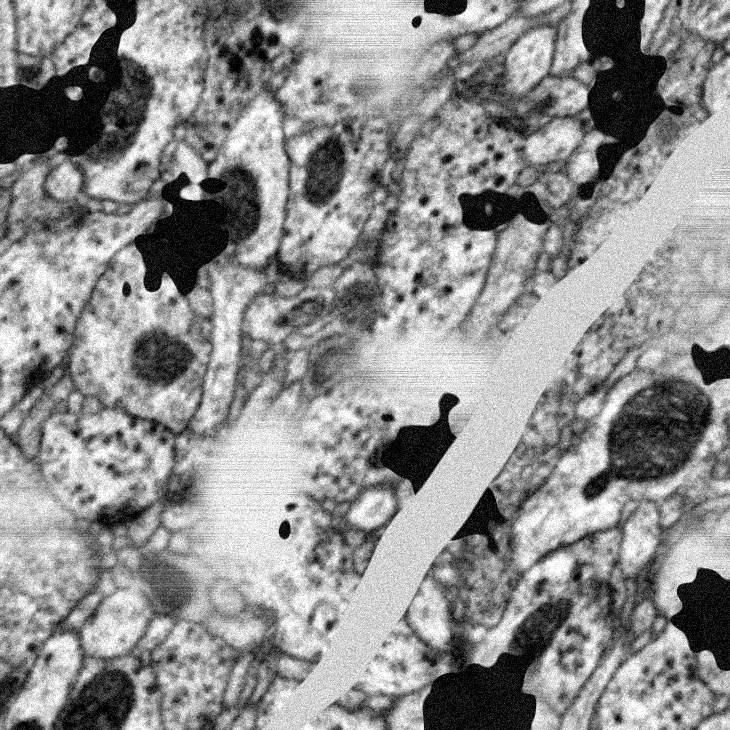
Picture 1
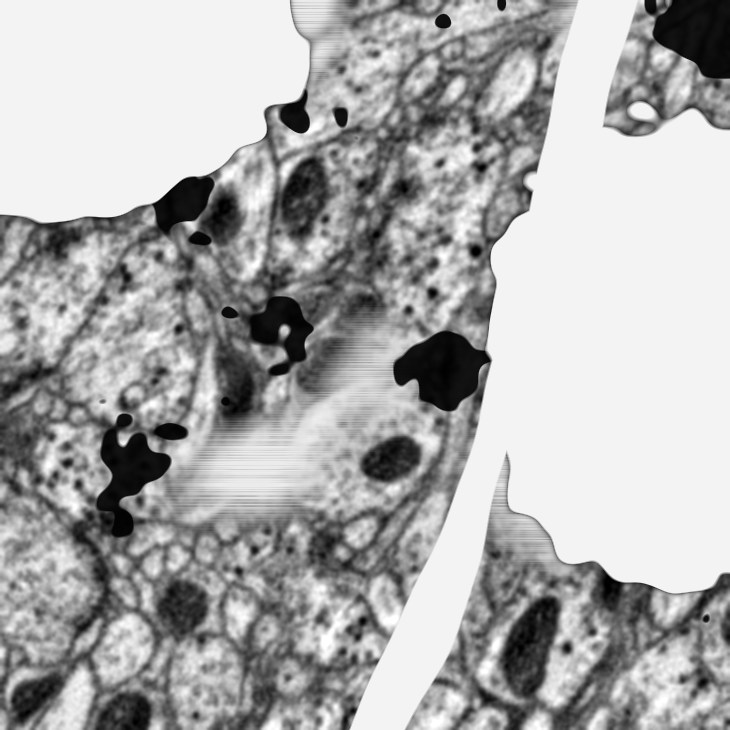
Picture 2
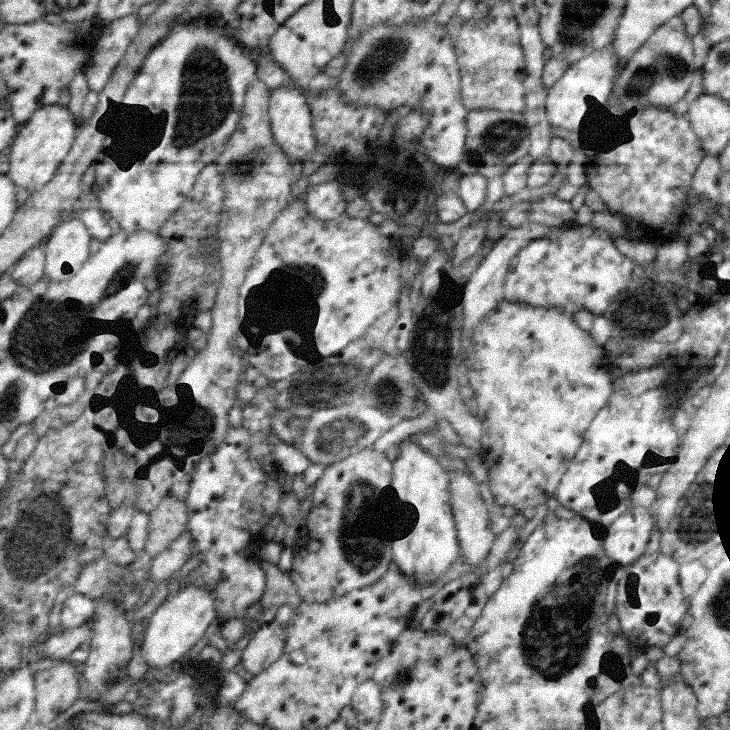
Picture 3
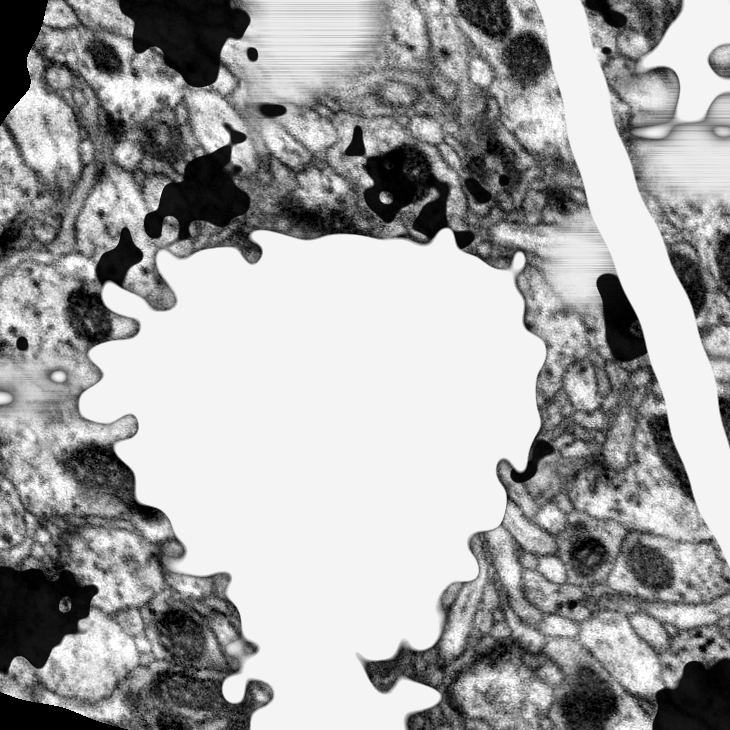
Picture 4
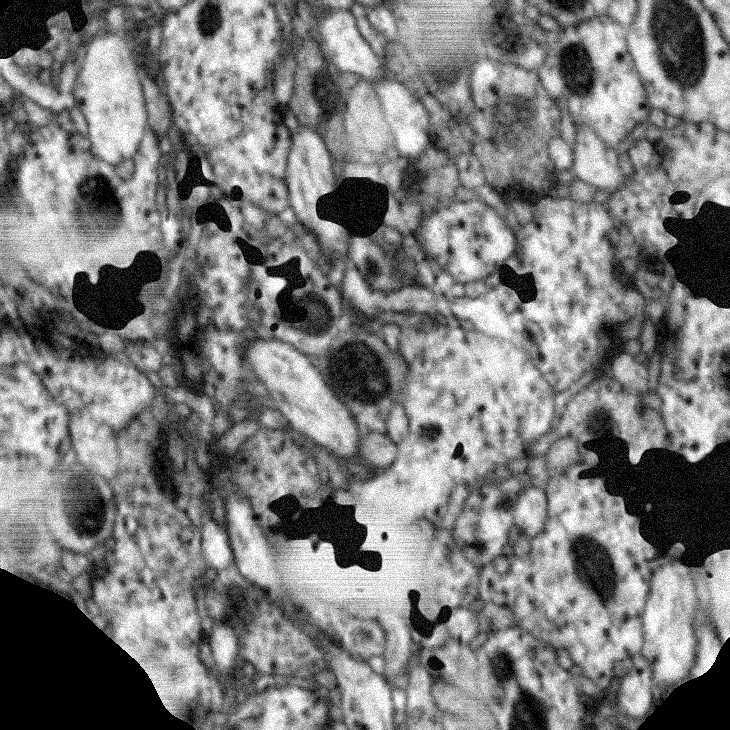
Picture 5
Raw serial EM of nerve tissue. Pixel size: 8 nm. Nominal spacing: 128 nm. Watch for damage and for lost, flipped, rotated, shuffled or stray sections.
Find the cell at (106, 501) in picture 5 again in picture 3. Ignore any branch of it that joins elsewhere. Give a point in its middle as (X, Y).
(624, 542)

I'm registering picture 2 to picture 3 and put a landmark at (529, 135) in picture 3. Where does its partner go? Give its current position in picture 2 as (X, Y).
(164, 615)

